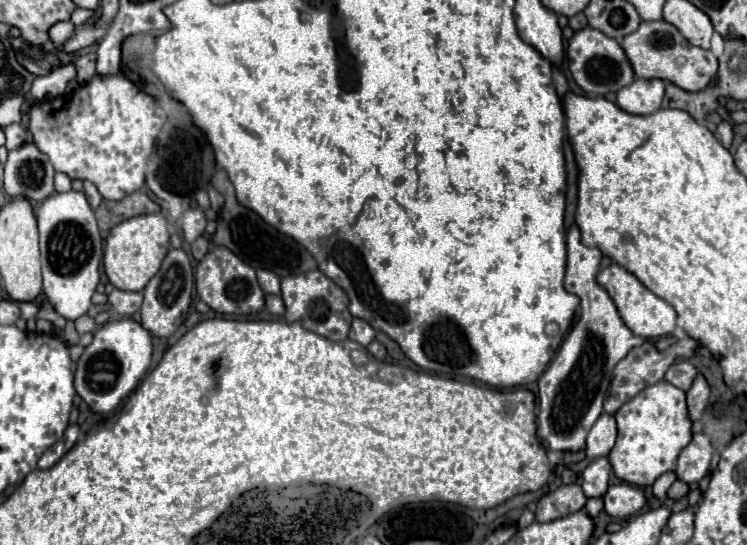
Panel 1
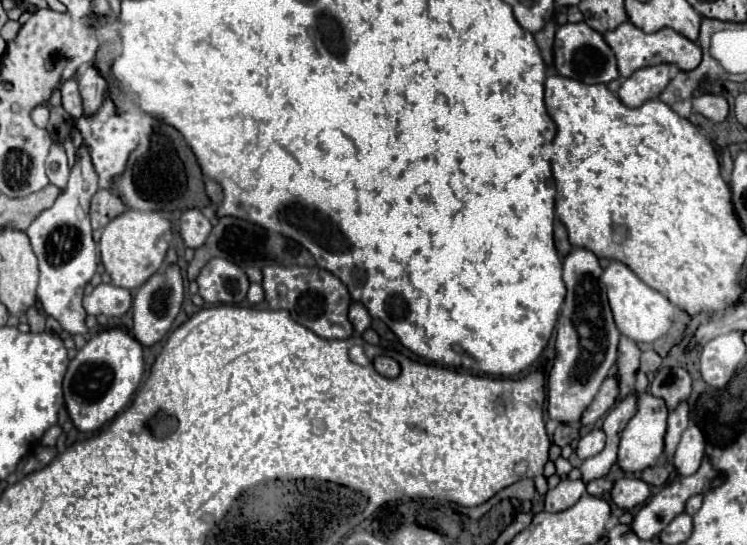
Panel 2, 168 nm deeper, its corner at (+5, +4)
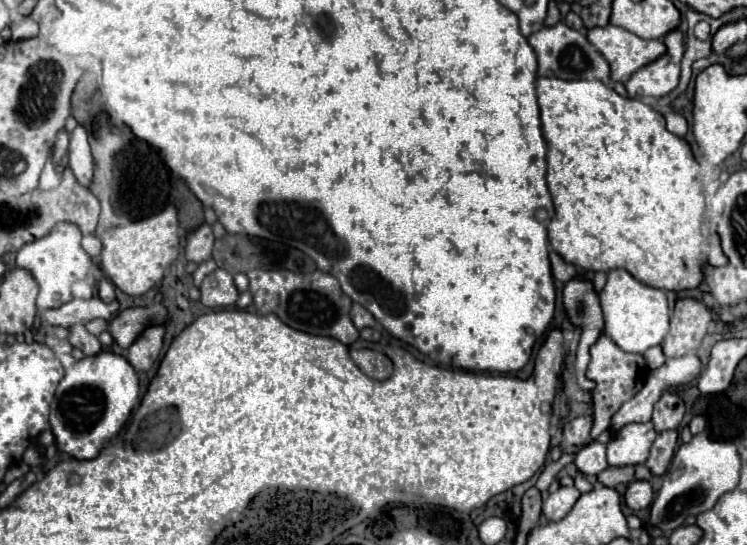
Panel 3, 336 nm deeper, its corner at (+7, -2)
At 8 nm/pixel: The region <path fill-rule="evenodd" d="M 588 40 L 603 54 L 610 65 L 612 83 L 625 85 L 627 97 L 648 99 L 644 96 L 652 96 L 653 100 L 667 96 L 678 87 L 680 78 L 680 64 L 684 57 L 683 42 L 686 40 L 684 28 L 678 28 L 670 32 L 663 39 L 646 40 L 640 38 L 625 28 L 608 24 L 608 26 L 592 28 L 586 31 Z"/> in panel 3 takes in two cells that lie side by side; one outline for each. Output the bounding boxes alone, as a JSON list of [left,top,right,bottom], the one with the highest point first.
[[586,24,667,85],[625,28,685,101]]

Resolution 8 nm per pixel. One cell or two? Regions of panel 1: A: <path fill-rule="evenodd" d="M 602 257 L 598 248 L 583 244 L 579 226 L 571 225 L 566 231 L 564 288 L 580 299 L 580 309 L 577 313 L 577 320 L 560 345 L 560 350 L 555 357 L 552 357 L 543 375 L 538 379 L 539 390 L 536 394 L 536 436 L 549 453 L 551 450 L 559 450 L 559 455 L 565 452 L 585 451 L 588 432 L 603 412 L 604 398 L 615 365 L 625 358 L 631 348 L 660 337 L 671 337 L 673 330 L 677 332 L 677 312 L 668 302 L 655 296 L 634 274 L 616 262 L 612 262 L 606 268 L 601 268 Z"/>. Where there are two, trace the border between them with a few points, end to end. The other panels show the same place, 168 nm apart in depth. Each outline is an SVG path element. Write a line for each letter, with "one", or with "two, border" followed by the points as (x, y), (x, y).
A: two, border (601, 268), (595, 276), (596, 281), (607, 292), (622, 321), (634, 333), (646, 340)

